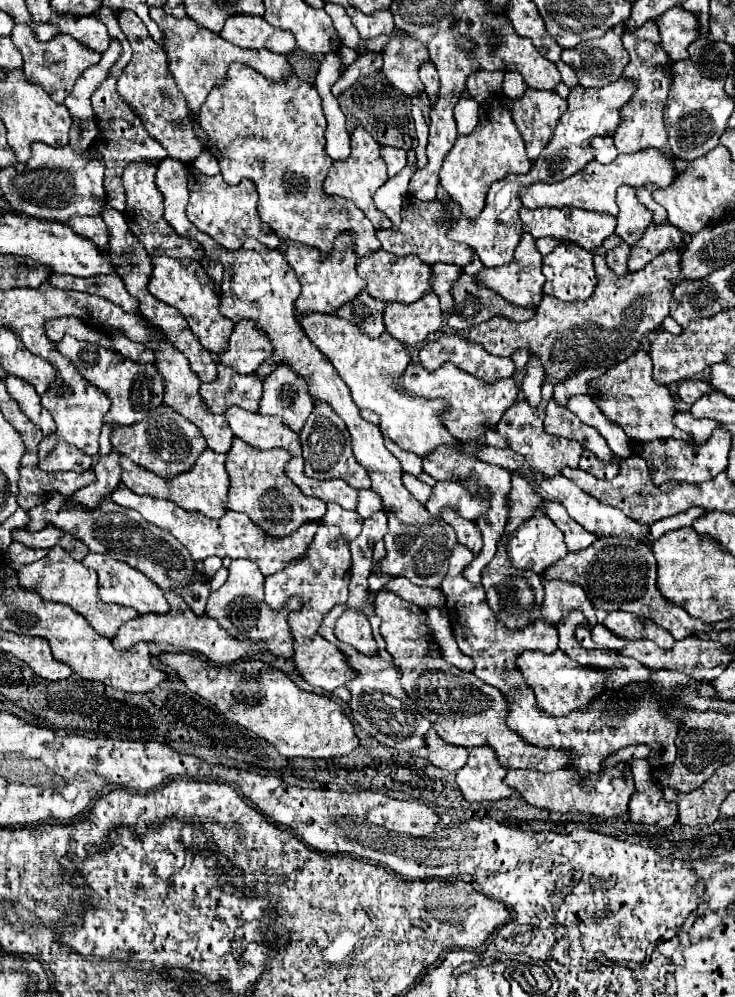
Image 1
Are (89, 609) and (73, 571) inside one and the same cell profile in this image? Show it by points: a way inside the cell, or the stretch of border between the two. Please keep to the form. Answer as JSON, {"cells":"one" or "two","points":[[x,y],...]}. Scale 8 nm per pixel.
{"cells":"one","points":[[82,590]]}

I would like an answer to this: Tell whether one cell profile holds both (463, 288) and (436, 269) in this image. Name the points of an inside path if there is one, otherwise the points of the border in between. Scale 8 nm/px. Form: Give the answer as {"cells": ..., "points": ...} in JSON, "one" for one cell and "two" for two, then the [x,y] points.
{"cells":"two","points":[[448,314],[452,310],[454,302],[453,295],[451,294],[452,285],[459,279],[459,276],[462,273]]}

